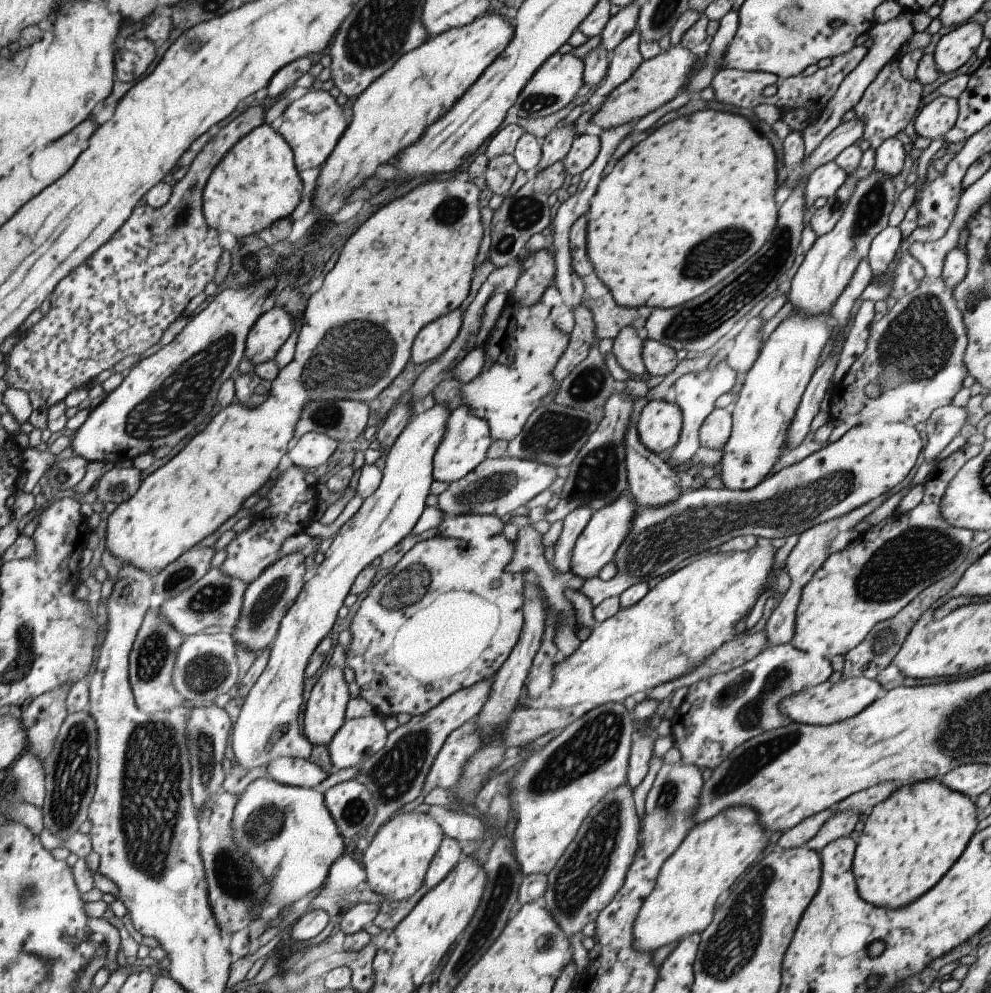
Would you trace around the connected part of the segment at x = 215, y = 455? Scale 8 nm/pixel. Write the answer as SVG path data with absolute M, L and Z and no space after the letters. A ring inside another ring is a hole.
M431 180L427 184L417 186L415 190L411 190L409 194L405 194L403 198L397 198L393 202L389 202L387 206L383 206L381 210L377 210L369 220L365 220L357 232L353 236L349 236L343 243L341 251L333 268L327 272L321 282L320 288L309 295L307 299L305 310L303 311L301 328L296 338L293 358L289 364L285 365L279 370L275 379L267 384L270 395L255 408L245 408L241 403L233 402L222 408L207 422L207 425L201 432L197 432L193 438L185 444L175 455L171 458L165 466L161 466L153 473L145 476L137 488L137 492L132 494L125 502L117 504L116 508L106 519L105 528L105 544L104 548L107 550L117 563L133 566L154 579L160 570L163 570L170 562L173 562L180 554L186 550L193 548L202 539L212 534L227 520L233 516L238 510L241 510L241 504L258 490L265 482L271 472L277 467L281 456L285 454L290 447L293 439L293 428L301 408L305 402L309 400L329 401L339 400L359 400L359 402L371 402L405 368L405 364L410 360L410 350L415 335L419 329L429 323L433 322L435 318L440 317L441 314L447 314L449 310L455 310L461 306L461 302L465 300L467 291L469 290L469 283L472 278L475 262L474 258L477 254L479 242L481 241L481 221L479 221L479 189L470 180Z

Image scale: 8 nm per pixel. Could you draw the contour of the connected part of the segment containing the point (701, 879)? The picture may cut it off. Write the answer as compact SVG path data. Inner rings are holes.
M729 806L719 814L711 816L709 820L697 822L693 825L675 852L665 859L659 869L653 890L643 899L637 918L633 920L633 948L637 952L653 952L661 946L675 944L689 934L703 932L714 916L717 896L731 886L731 882L757 858L757 854L765 848L769 840L767 830L761 828L757 822L757 810L749 806Z

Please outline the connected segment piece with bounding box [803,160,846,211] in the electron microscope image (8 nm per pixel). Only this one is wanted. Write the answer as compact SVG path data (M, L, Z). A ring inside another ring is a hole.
M834 160L815 168L807 177L803 192L803 210L809 210L817 198L829 198L843 184L846 173L835 164Z

